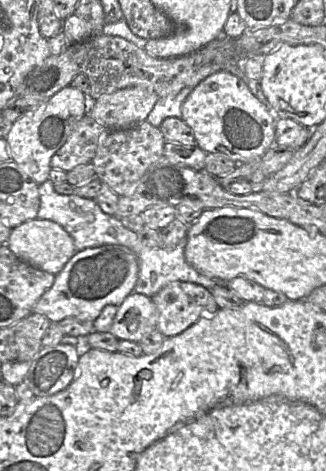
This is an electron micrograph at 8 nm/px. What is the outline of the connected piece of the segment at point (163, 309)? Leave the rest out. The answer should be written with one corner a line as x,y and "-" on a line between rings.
174,281
151,297
158,310
157,330
166,338
178,335
200,318
218,311
213,294
205,287
190,282

